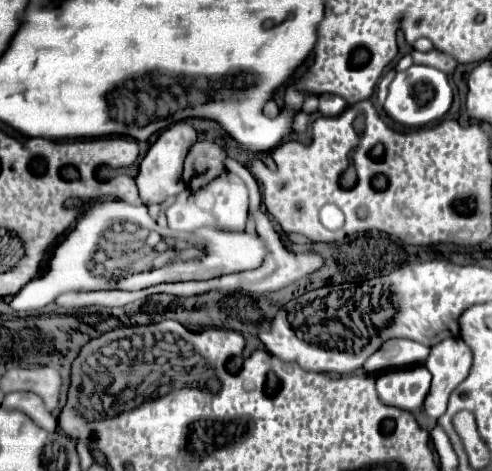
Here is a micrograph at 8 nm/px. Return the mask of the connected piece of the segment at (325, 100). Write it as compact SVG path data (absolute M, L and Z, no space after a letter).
M322 94L320 96L320 106L318 106L318 112L322 116L338 116L346 110L348 102L342 98L342 96L334 96L334 94Z

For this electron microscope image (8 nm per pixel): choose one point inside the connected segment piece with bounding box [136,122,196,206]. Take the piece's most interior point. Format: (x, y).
(159, 177)

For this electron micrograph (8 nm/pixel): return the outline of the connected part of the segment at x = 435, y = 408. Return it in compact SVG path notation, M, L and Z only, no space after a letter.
M446 338L430 348L426 368L432 372L432 388L424 402L430 418L440 418L446 412L450 392L468 376L470 364L472 352L462 338Z

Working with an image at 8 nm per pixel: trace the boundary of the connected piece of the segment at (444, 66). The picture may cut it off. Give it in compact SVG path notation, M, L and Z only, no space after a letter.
M412 50L412 54L416 54L416 64L426 64L426 66L432 66L432 68L438 68L446 74L454 74L458 62L450 56L450 54L444 54L440 50L430 50L430 52L418 52L418 50Z

